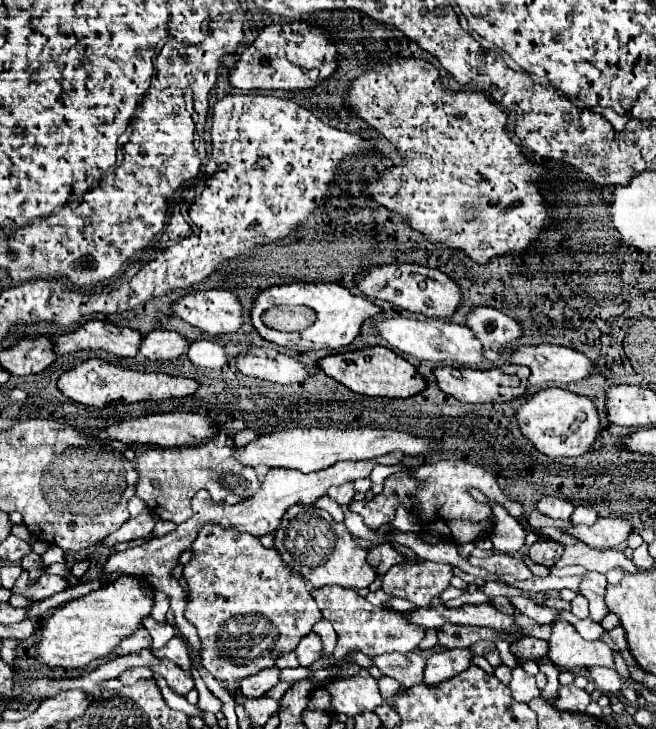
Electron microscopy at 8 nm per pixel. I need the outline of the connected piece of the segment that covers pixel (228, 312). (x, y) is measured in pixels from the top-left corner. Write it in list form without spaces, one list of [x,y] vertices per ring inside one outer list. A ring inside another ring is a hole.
[[[231,290],[187,294],[173,304],[173,312],[211,336],[235,334],[243,326],[243,306]]]

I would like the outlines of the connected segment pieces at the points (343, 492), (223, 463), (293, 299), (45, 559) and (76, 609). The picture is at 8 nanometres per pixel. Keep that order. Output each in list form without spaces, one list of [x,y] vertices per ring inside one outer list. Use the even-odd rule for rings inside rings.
[[[351,482],[349,484],[341,484],[341,486],[333,486],[333,488],[327,490],[327,496],[331,500],[335,500],[337,504],[349,504],[353,494],[355,494],[355,488],[353,488]]]
[[[221,432],[217,438],[213,438],[207,444],[201,444],[201,446],[181,446],[181,448],[159,448],[157,446],[157,448],[145,450],[139,458],[135,458],[137,472],[139,472],[135,492],[149,506],[153,516],[157,516],[159,520],[171,520],[175,524],[181,524],[181,522],[189,520],[191,498],[201,488],[207,488],[211,498],[219,504],[239,504],[245,498],[253,496],[255,490],[261,488],[261,482],[259,482],[255,470],[251,466],[243,466],[237,458],[233,458],[233,452],[229,452],[229,446],[225,444],[225,440],[227,440],[227,436],[225,436],[225,432]]]
[[[295,282],[295,284],[283,284],[283,286],[273,286],[267,288],[265,292],[261,292],[251,308],[251,322],[257,328],[257,332],[261,334],[261,338],[271,340],[279,346],[287,346],[299,352],[307,352],[307,350],[321,350],[321,348],[345,348],[349,346],[355,336],[361,332],[363,324],[367,318],[373,318],[381,314],[381,308],[377,304],[373,304],[371,300],[367,300],[365,296],[355,296],[351,294],[345,286],[341,284],[331,284],[331,282]],[[281,304],[297,304],[297,306],[311,306],[317,312],[317,320],[313,326],[305,328],[303,332],[279,332],[273,330],[269,326],[263,324],[261,314],[271,308],[271,306],[281,306]]]
[[[49,546],[49,548],[41,554],[41,562],[43,562],[45,566],[49,566],[49,564],[53,564],[53,562],[65,562],[63,556],[65,556],[65,554],[63,554],[63,550],[61,550],[59,546]]]
[[[119,576],[107,586],[63,604],[51,614],[43,626],[41,642],[35,658],[47,666],[61,668],[83,668],[97,658],[105,658],[121,644],[123,638],[131,636],[143,626],[143,620],[155,606],[153,586],[143,576]]]

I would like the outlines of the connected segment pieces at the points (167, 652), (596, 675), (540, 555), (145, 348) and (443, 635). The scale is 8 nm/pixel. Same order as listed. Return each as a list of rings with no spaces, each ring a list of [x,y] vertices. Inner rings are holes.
[[[181,636],[171,638],[163,648],[153,650],[153,654],[155,654],[157,658],[161,658],[161,660],[171,660],[171,662],[175,662],[175,664],[177,664],[181,670],[185,670],[185,672],[191,672],[191,670],[193,670],[193,668],[191,668],[191,656],[189,656],[187,642],[185,642],[185,638],[181,638]]]
[[[589,666],[585,670],[587,670],[587,674],[591,676],[591,680],[597,684],[597,688],[601,692],[605,692],[605,694],[619,694],[621,680],[619,680],[615,670],[605,668],[605,666]]]
[[[537,540],[531,548],[529,548],[529,558],[535,562],[535,564],[541,564],[541,566],[547,566],[551,568],[563,554],[563,546],[555,540]]]
[[[153,330],[145,336],[141,352],[149,360],[175,360],[181,354],[187,354],[189,346],[191,346],[191,342],[177,332]]]
[[[445,624],[439,628],[437,638],[445,648],[467,648],[479,640],[493,640],[497,636],[491,628],[465,626],[465,624]]]

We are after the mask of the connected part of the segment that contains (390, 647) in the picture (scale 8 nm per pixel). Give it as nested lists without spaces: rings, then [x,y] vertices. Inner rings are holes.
[[[323,586],[323,588],[313,590],[311,596],[315,598],[319,610],[323,612],[323,618],[327,618],[337,632],[337,646],[333,652],[337,666],[341,664],[341,658],[345,658],[349,650],[359,650],[369,656],[379,656],[385,652],[407,654],[407,652],[413,652],[417,644],[425,638],[427,628],[413,624],[405,612],[373,606],[371,602],[367,602],[367,598],[359,596],[357,590],[353,588]]]

